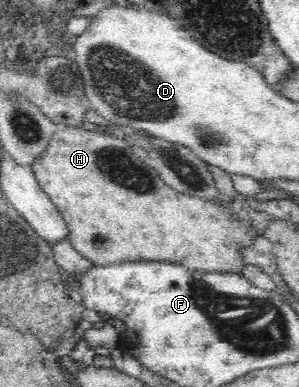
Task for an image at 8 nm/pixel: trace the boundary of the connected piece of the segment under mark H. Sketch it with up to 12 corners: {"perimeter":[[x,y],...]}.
{"perimeter":[[66,126],[31,168],[97,266],[242,275],[241,203]]}

